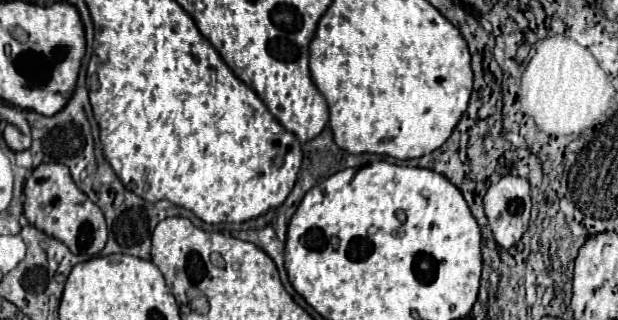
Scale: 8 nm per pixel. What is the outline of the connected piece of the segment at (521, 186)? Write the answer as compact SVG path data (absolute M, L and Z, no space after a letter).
M506 174L502 176L496 184L492 184L484 196L484 212L488 218L488 224L492 228L494 240L502 246L502 248L510 248L514 246L522 234L528 230L528 222L530 222L530 184L528 180L520 178L520 176L512 176Z

